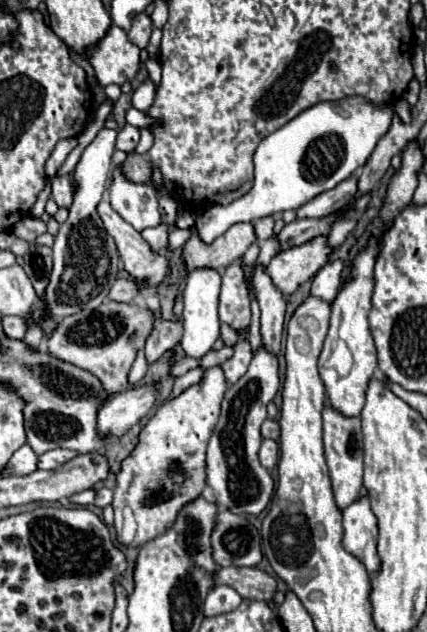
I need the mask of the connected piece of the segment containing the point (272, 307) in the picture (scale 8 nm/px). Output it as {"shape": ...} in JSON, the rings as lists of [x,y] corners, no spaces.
{"shape":[[[256,267],[254,271],[254,293],[258,297],[258,305],[262,311],[260,335],[264,349],[268,349],[272,355],[278,355],[286,305],[282,293],[272,285],[270,277],[264,271],[266,271],[264,267]]]}

